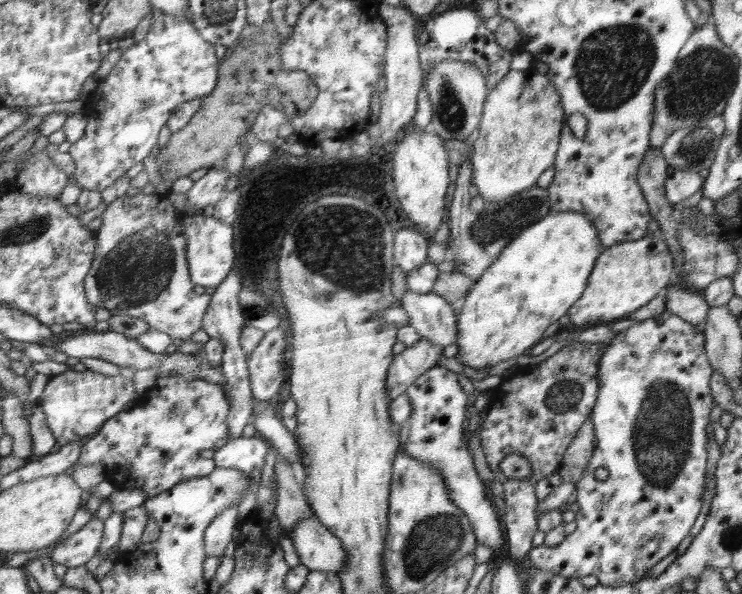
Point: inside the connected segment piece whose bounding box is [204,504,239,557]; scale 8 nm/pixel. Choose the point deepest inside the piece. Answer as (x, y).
(219, 533)

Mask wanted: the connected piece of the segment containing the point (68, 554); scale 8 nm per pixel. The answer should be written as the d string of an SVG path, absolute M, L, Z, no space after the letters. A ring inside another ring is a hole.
M93 519L86 528L70 536L65 544L60 543L51 552L53 559L56 563L65 564L70 568L84 566L99 554L104 538L105 521Z

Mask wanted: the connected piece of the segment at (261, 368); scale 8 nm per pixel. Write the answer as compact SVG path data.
M285 327L269 330L248 355L249 383L256 401L270 400L278 392L280 384L284 382L282 354L284 354L286 338L288 336Z

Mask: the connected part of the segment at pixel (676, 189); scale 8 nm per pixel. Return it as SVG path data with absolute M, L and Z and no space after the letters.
M668 168L665 180L665 197L671 205L697 194L704 185L704 178L690 170Z

